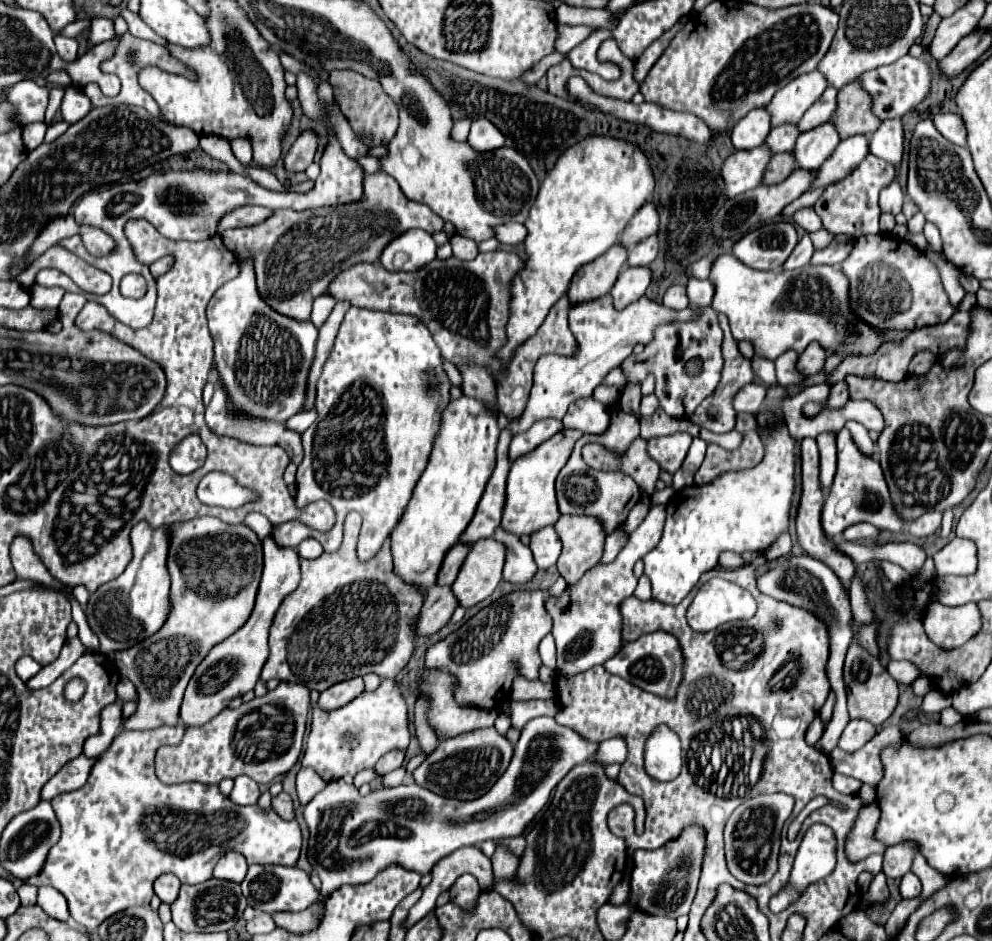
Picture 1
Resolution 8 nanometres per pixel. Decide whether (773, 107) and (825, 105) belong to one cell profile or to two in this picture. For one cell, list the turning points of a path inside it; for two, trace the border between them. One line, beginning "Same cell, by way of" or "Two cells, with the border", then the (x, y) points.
Two cells, with the border (796, 124), (803, 118), (805, 111), (823, 95), (828, 86)

